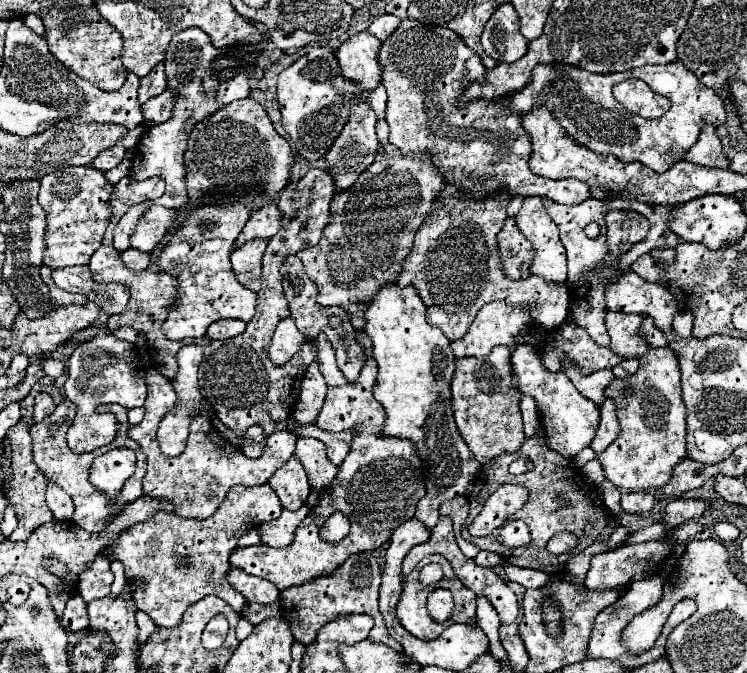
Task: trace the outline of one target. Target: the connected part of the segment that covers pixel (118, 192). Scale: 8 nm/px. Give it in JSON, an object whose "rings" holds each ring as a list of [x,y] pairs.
{"rings":[[[124,177],[118,181],[118,185],[114,185],[114,193],[112,193],[112,219],[110,225],[106,229],[104,235],[104,245],[112,245],[114,239],[114,229],[120,221],[120,217],[136,203],[146,201],[146,199],[158,199],[164,193],[166,183],[160,177],[150,177],[146,181],[136,181],[132,177]]]}

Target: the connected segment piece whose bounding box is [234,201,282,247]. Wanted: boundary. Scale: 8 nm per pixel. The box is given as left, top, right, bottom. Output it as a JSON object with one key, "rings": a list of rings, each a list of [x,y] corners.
{"rings":[[[266,203],[264,207],[260,207],[258,211],[254,211],[248,219],[248,223],[244,225],[242,233],[238,235],[234,247],[238,247],[244,241],[250,241],[254,237],[264,237],[270,239],[272,235],[276,235],[276,231],[280,231],[282,227],[282,217],[280,217],[280,209],[276,203]]]}

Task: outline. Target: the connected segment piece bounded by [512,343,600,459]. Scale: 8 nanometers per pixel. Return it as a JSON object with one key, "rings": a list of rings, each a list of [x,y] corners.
{"rings":[[[528,343],[520,345],[514,351],[512,365],[514,365],[514,371],[518,373],[520,393],[532,395],[536,399],[540,423],[546,431],[548,445],[554,451],[558,451],[562,457],[568,457],[568,459],[572,459],[578,451],[582,451],[586,445],[590,445],[590,441],[594,439],[596,429],[598,429],[600,411],[594,403],[588,403],[588,399],[584,399],[578,393],[578,389],[572,385],[572,381],[566,377],[566,373],[564,371],[556,371],[556,373],[548,371],[544,367],[544,361],[540,359],[540,351]]]}

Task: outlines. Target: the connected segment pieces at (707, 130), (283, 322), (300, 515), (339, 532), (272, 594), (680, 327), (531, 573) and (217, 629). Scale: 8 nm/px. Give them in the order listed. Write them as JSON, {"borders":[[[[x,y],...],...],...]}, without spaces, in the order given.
{"borders":[[[[710,123],[702,125],[698,141],[686,151],[684,159],[690,163],[706,165],[706,167],[720,167],[720,169],[728,167],[728,159],[722,151],[720,137],[716,135],[716,129]]],[[[284,317],[276,325],[272,345],[268,349],[268,353],[270,353],[268,357],[274,365],[284,365],[286,361],[290,361],[300,351],[302,345],[304,345],[304,335],[300,335],[300,331],[296,329],[294,319]]],[[[302,505],[296,511],[288,511],[282,509],[280,517],[274,521],[264,521],[258,525],[258,535],[260,539],[270,545],[270,547],[286,547],[292,541],[292,535],[296,531],[296,527],[304,521],[304,517],[308,515],[310,507]]],[[[334,511],[326,521],[324,525],[320,527],[320,537],[324,541],[330,541],[330,543],[336,543],[340,539],[344,539],[344,535],[348,535],[348,517],[340,511]]],[[[230,569],[226,579],[236,591],[244,595],[248,603],[270,605],[278,599],[278,589],[274,583],[268,583],[266,579],[258,579],[256,575],[248,575],[242,569]]],[[[682,311],[674,317],[674,323],[672,323],[672,329],[678,337],[690,337],[692,335],[692,313],[690,311]]],[[[506,565],[506,577],[510,581],[520,583],[526,589],[534,589],[534,587],[542,587],[544,583],[548,583],[550,575],[544,571],[536,571],[536,569],[520,569],[516,565]]],[[[224,615],[212,617],[203,631],[201,637],[202,645],[204,645],[206,649],[210,649],[210,651],[218,649],[218,647],[221,647],[224,643],[228,630],[229,624]]]]}

